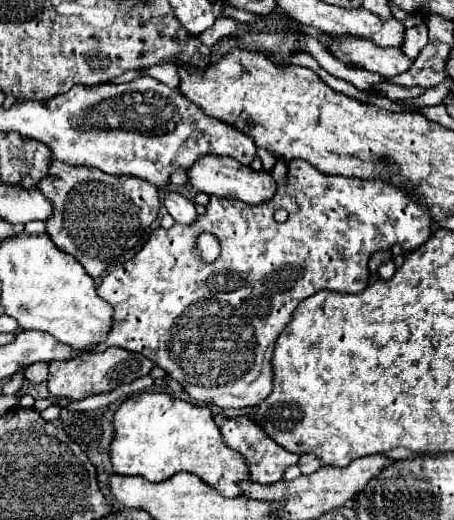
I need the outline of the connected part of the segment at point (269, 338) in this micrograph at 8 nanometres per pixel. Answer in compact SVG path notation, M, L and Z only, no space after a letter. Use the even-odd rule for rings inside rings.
M291 160L289 162L289 172L287 172L287 178L285 182L277 184L277 192L271 200L267 202L261 202L261 204L255 204L255 206L249 206L249 204L243 204L239 200L227 200L227 198L217 198L217 196L211 196L209 204L207 204L207 212L205 214L199 214L197 220L191 224L191 226L183 226L183 224L173 224L171 228L157 228L149 240L145 242L145 246L141 248L139 254L135 254L131 260L127 260L125 264L117 266L115 270L111 270L109 274L103 276L103 282L101 286L97 288L97 294L107 300L111 306L113 306L113 318L115 318L115 326L111 328L109 336L105 338L103 344L95 346L93 350L95 352L103 352L107 350L109 346L119 346L119 348L127 348L131 352L139 352L143 356L147 356L155 366L163 368L171 378L175 378L183 388L185 392L191 394L191 398L195 402L201 402L205 406L219 406L219 408L247 408L247 406L257 406L263 398L267 398L267 394L271 392L271 380L273 380L273 374L271 374L271 354L273 354L273 346L275 346L275 340L277 336L281 334L281 330L291 322L293 318L293 312L297 310L299 302L303 302L305 298L313 296L315 292L319 290L337 290L337 292L363 292L369 284L369 270L367 270L367 262L371 258L373 252L377 250L387 250L391 248L393 244L401 244L407 252L415 250L417 246L421 246L427 238L431 236L431 214L427 214L427 206L421 202L419 196L415 194L409 194L405 192L403 188L399 188L397 184L391 184L391 180L387 178L371 178L371 180L361 180L361 178L343 178L343 176L329 176L329 174L321 174L319 170L315 170L311 164L303 162L303 160ZM275 210L287 210L289 212L289 218L285 222L275 222L273 220L273 212ZM197 232L211 232L219 238L221 242L221 256L217 258L217 262L213 264L203 264L195 254L193 254L193 242L195 242L195 234ZM285 272L297 272L297 274L291 274L287 276L287 280L277 280L281 274ZM229 280L235 280L231 284L227 284L227 288L223 288L225 282ZM245 310L245 314L241 316L239 312Z

